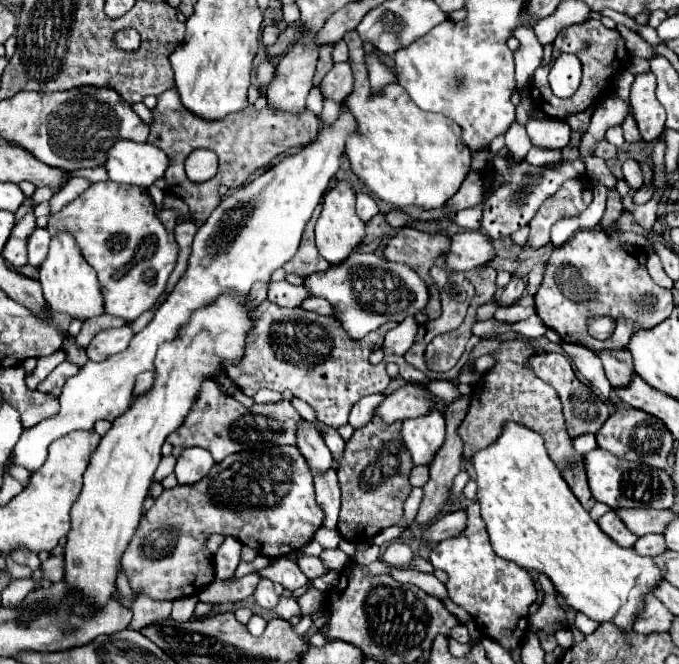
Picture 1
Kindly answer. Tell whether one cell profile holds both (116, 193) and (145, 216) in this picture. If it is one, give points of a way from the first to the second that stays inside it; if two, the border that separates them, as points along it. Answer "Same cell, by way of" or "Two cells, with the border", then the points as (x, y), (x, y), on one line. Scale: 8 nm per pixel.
Same cell, by way of (122, 216)

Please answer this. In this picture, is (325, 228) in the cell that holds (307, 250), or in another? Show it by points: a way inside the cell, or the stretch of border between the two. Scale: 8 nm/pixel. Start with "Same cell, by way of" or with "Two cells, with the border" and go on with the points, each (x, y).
Two cells, with the border (322, 202), (322, 211), (315, 225), (315, 243), (318, 252), (331, 264), (331, 267)

